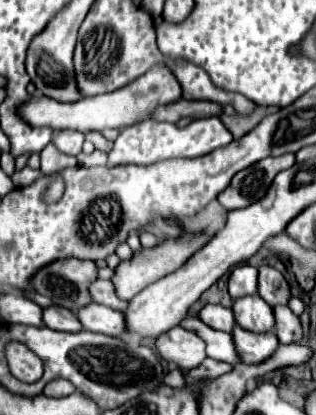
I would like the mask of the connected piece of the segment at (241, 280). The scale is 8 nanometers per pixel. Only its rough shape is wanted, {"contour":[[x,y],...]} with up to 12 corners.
{"contour":[[235,266],[229,276],[231,298],[257,294],[257,268]]}

